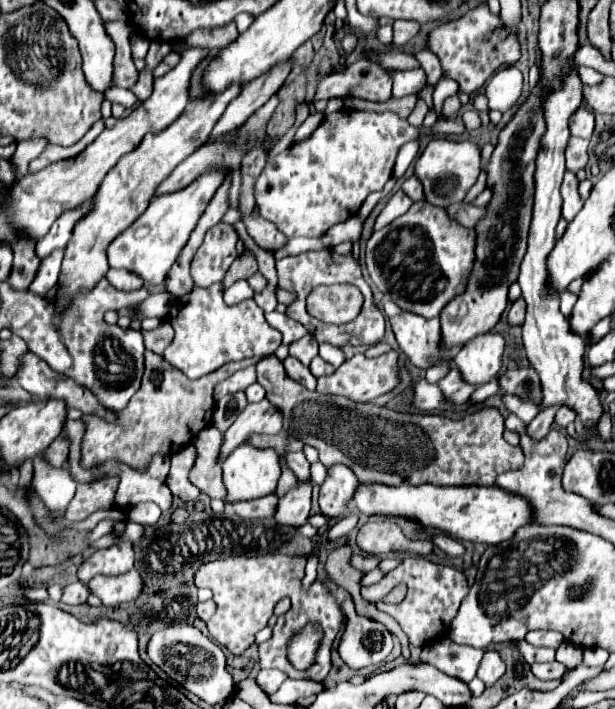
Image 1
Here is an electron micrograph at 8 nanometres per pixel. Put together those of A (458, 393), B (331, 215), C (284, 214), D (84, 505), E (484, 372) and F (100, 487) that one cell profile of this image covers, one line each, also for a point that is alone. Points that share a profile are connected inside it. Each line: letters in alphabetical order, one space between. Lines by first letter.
A
B C
D F
E

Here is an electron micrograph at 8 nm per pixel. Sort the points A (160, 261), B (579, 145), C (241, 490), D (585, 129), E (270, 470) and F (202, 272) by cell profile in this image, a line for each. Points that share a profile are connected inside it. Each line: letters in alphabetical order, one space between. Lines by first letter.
A
B
C E
D
F

